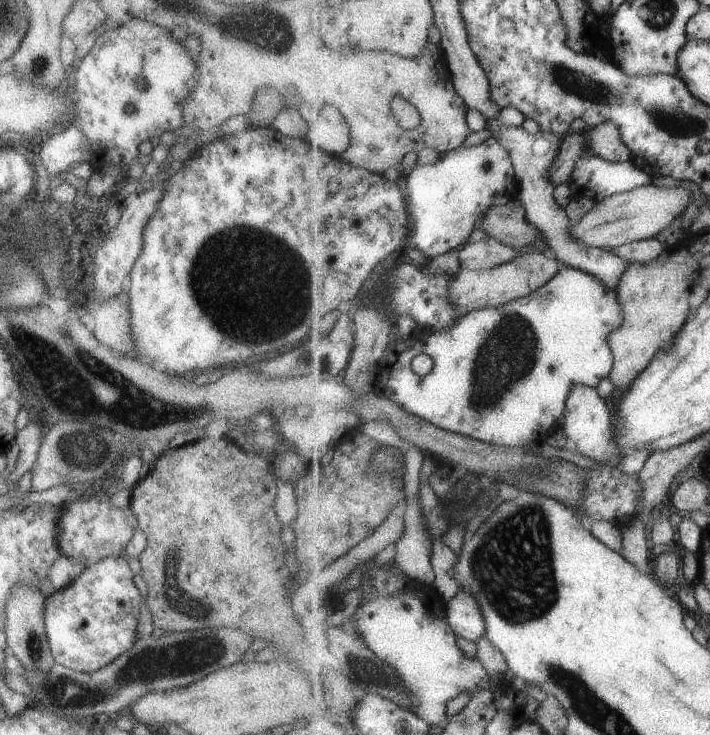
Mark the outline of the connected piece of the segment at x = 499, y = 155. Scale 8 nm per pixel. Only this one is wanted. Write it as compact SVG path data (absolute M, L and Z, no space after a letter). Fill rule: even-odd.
M494 136L478 146L460 147L446 152L434 164L416 166L408 175L407 184L409 213L413 222L408 241L410 246L417 246L426 252L430 259L464 245L493 206L510 204L521 196L521 182L512 155L502 141Z

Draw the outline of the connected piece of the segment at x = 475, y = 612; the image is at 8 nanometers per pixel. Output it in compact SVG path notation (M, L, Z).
M460 587L458 594L448 602L447 619L457 635L472 642L487 634L488 619L482 603L468 589Z

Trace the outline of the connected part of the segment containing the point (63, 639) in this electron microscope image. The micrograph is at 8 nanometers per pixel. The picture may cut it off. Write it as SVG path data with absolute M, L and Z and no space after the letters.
M120 555L100 559L88 565L67 587L46 596L45 629L56 663L91 673L134 646L142 594L128 561Z

